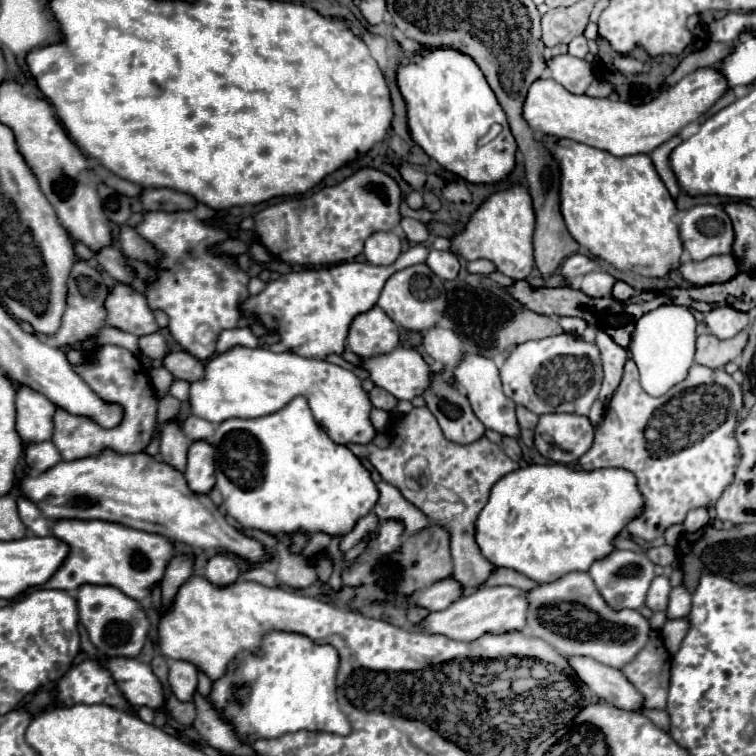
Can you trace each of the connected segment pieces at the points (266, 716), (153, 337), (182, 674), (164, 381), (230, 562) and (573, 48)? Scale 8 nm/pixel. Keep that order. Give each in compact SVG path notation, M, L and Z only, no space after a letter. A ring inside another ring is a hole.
M269 632L263 640L265 654L255 656L251 652L239 654L229 672L213 682L209 702L235 724L241 740L247 744L253 738L279 738L285 732L297 730L321 730L333 734L349 734L351 724L339 710L335 698L335 674L339 668L339 654L333 646L313 644L307 636L289 632ZM249 684L249 700L245 704L235 702L235 688Z
M155 332L155 334L147 334L139 338L139 348L145 356L149 356L151 360L161 360L167 354L167 346L165 346L165 338Z
M173 660L169 664L169 686L181 702L193 702L197 690L197 668L191 662Z
M157 366L157 368L149 368L149 376L151 376L151 384L153 384L153 390L157 394L157 400L161 400L167 392L169 392L169 386L173 382L173 376L169 370L165 370L163 366Z
M217 554L205 566L205 578L215 582L215 586L229 586L231 582L239 580L239 566L231 556Z
M577 36L577 38L573 38L573 40L569 42L569 54L571 54L571 56L585 58L587 52L589 52L589 50L587 50L587 40L585 40L585 36Z

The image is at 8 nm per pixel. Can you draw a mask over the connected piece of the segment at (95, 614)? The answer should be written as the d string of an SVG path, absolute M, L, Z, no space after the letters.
M85 584L77 592L79 618L85 626L91 642L107 656L117 658L137 658L147 636L149 636L149 616L141 602L127 598L121 590L113 586L93 586Z

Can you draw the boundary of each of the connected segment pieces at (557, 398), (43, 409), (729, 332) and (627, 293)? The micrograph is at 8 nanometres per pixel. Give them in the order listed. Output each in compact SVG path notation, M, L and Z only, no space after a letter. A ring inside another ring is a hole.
M561 334L515 346L515 350L501 366L501 380L505 394L515 404L521 404L535 414L571 412L587 416L601 388L603 366L595 344L589 344L571 334ZM569 368L571 368L571 388L569 388Z
M21 386L21 390L17 390L15 408L17 408L17 430L25 444L51 440L55 414L53 402L49 402L43 394L27 386Z
M723 306L723 308L709 310L705 314L705 324L711 334L715 334L721 340L727 340L749 326L749 316L745 312L731 310L729 306Z
M615 282L615 286L613 286L613 298L615 298L615 300L625 302L625 300L631 298L631 296L633 296L633 288L631 288L629 284L625 284L625 282Z

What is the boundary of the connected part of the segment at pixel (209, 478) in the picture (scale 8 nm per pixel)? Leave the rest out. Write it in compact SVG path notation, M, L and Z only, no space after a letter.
M193 442L187 454L185 480L193 492L207 494L215 486L213 446L209 442Z

